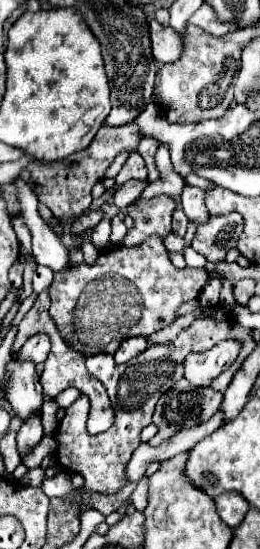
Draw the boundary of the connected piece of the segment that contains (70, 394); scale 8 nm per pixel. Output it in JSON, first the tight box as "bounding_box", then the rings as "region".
{"bounding_box":[55,388,81,408],"region":[[[69,388],[61,392],[55,400],[61,408],[67,408],[79,397],[80,394],[81,392],[78,389]]]}

